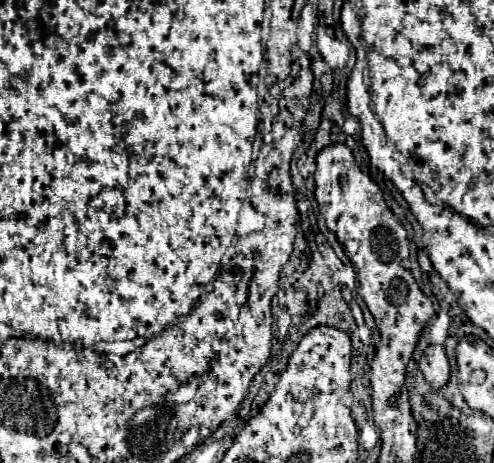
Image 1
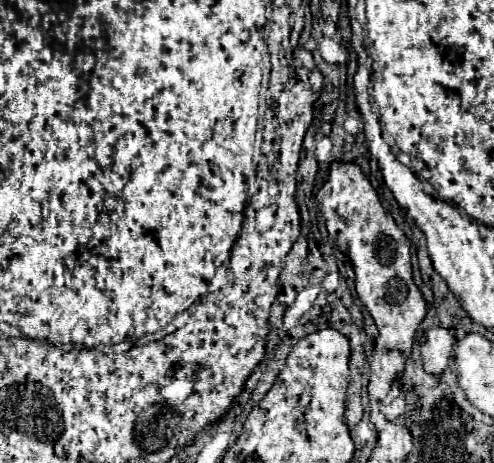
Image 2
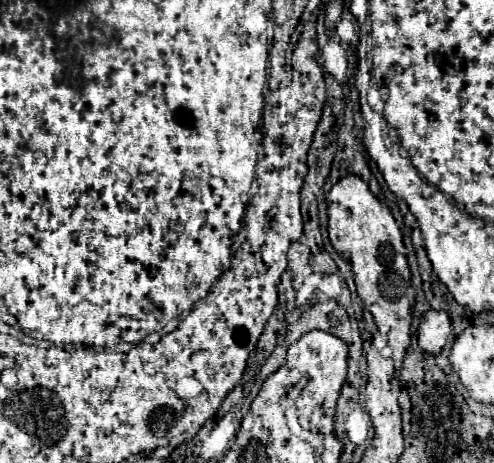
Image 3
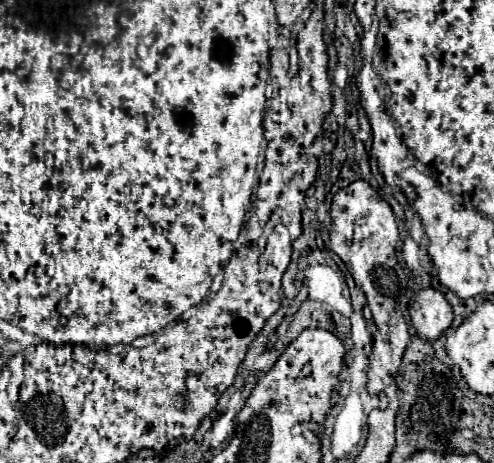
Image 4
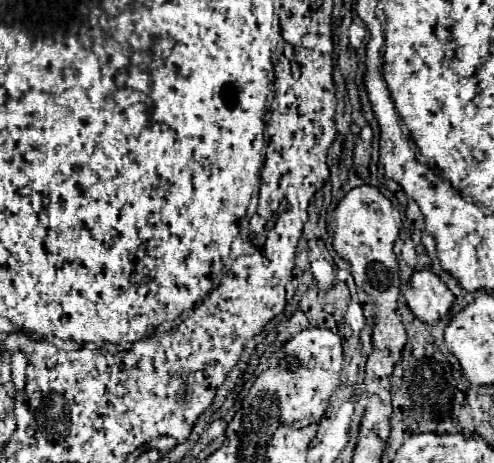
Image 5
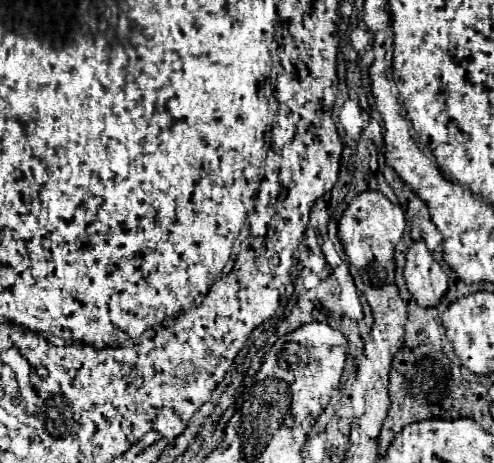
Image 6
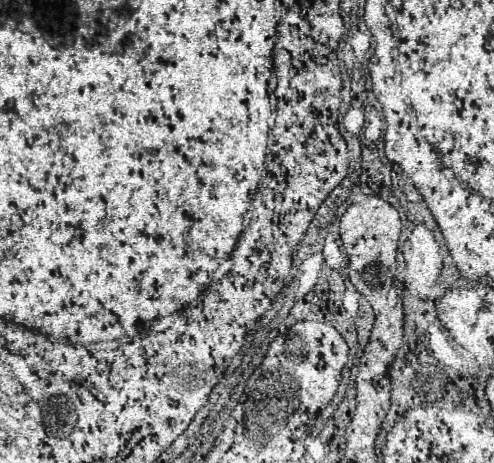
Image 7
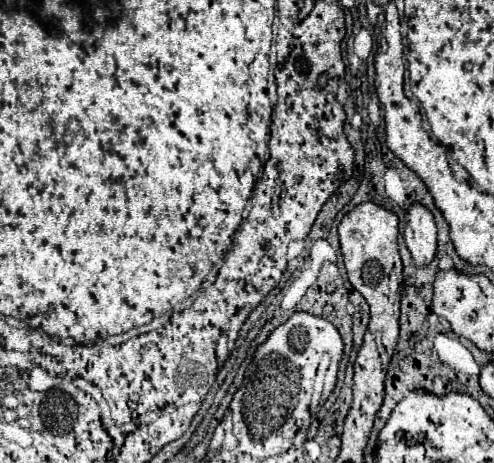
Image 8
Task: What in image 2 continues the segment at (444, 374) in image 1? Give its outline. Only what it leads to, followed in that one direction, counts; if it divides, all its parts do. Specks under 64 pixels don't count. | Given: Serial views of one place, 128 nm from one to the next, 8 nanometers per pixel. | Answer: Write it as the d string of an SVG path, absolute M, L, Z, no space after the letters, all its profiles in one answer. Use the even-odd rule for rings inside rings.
M442 326L426 330L420 342L424 370L430 374L442 372L452 356L452 344L454 344L454 336L450 334L450 330Z

